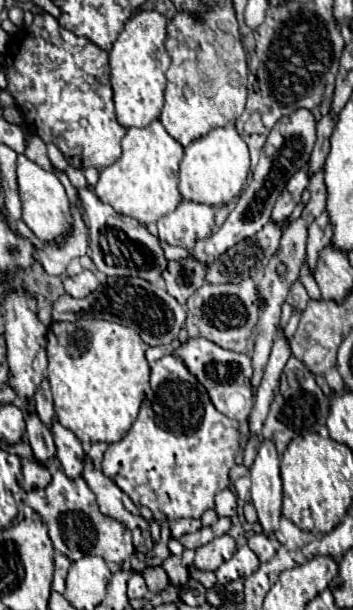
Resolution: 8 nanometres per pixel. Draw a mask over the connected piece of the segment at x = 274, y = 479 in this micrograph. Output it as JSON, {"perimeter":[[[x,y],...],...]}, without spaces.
{"perimeter":[[[266,439],[262,441],[260,445],[260,451],[256,455],[256,461],[254,465],[250,467],[250,473],[252,473],[252,503],[258,511],[258,521],[262,523],[264,527],[264,533],[270,535],[272,531],[276,531],[280,525],[280,517],[282,517],[282,479],[280,479],[280,455],[274,447],[274,441],[272,439]]]}

